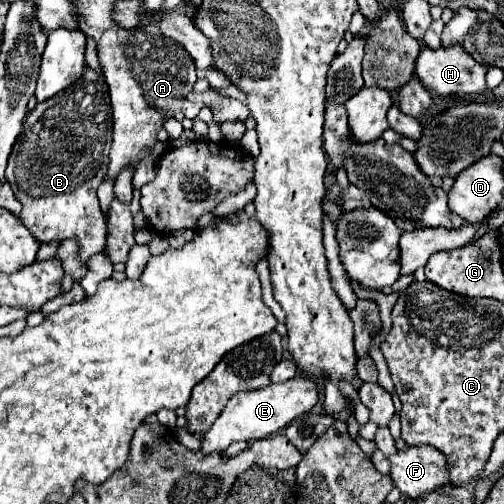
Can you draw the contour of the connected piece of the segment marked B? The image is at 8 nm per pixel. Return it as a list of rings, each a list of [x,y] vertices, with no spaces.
[[[85,66],[79,80],[57,96],[39,102],[27,114],[23,132],[9,156],[9,184],[23,204],[23,224],[39,242],[77,238],[83,262],[105,246],[105,214],[99,208],[95,190],[105,178],[111,126],[109,86],[97,70]]]

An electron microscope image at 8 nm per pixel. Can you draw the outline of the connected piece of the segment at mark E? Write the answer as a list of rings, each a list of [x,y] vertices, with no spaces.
[[[295,376],[289,382],[269,384],[267,388],[259,388],[253,392],[237,392],[231,396],[215,424],[209,432],[203,434],[201,440],[201,452],[223,452],[231,442],[245,440],[253,442],[259,438],[267,438],[279,430],[283,430],[291,420],[295,420],[299,414],[309,412],[319,400],[319,384],[305,376]]]

